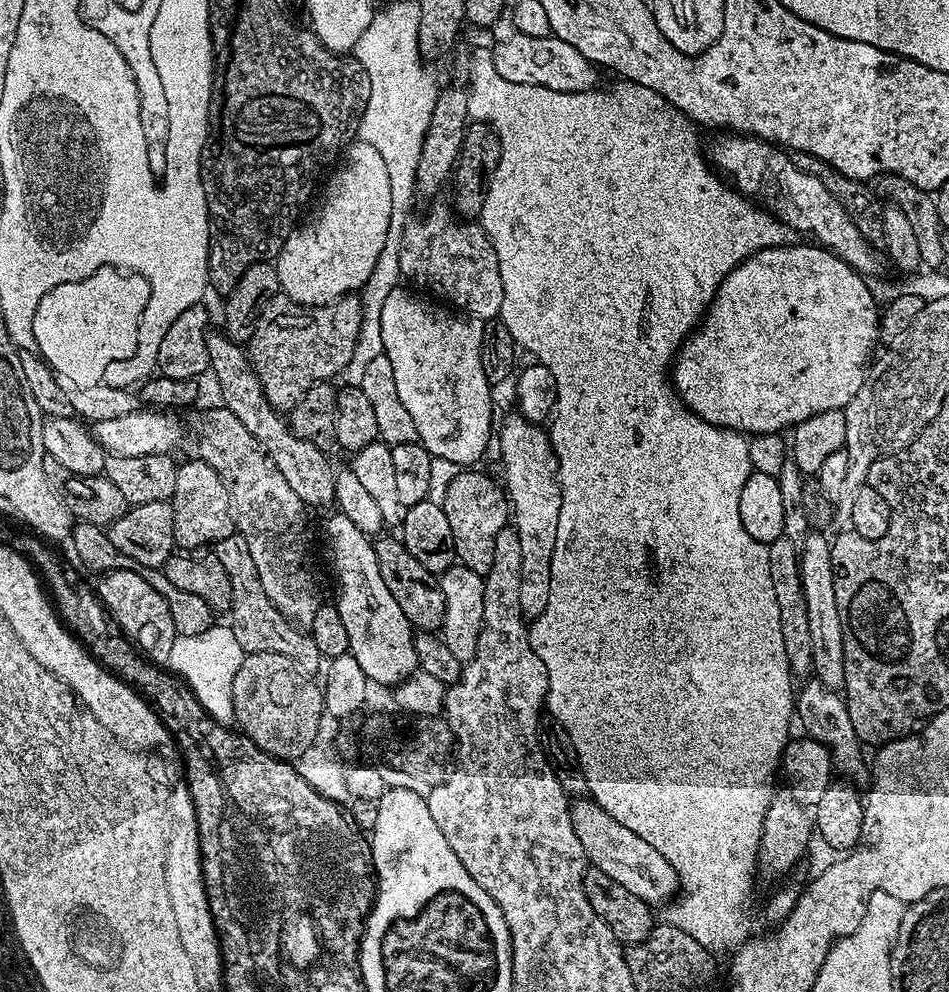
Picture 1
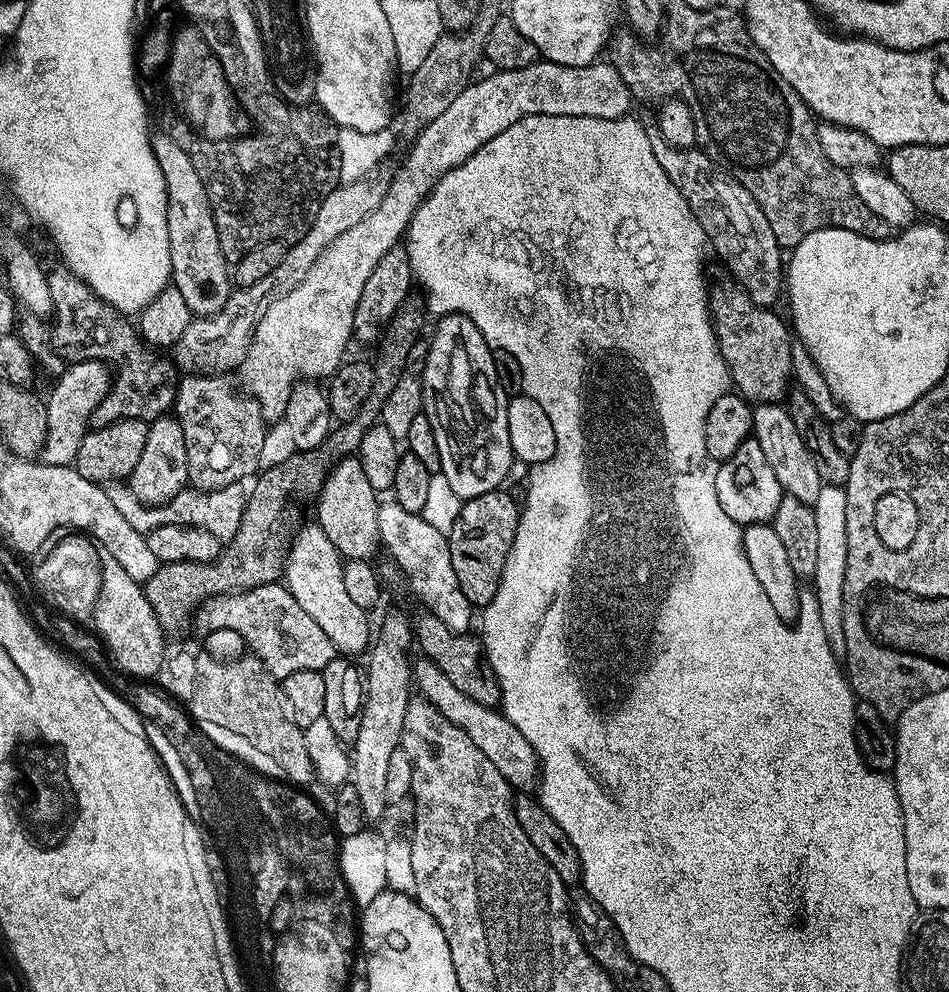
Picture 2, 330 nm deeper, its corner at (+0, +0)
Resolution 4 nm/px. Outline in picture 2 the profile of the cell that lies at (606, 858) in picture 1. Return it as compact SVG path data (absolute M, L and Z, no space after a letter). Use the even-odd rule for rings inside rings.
M424 662L420 668L420 688L424 691L421 692L423 697L435 704L447 720L466 730L469 738L486 754L486 758L490 758L494 766L500 768L500 773L507 778L513 789L532 790L537 787L538 777L542 772L540 758L532 743L520 733L514 722L504 717L503 711L482 706L462 694L454 686L454 682L450 682L450 678L446 678L446 674L442 674L442 670L431 662Z

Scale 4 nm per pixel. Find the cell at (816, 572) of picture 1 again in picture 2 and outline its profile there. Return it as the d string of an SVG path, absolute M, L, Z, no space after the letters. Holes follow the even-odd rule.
M760 404L753 407L752 422L754 439L762 446L762 454L766 454L766 462L770 462L770 470L774 470L781 489L802 504L815 504L822 487L820 475L814 466L811 447L804 441L804 433L798 430L791 411L777 404Z

